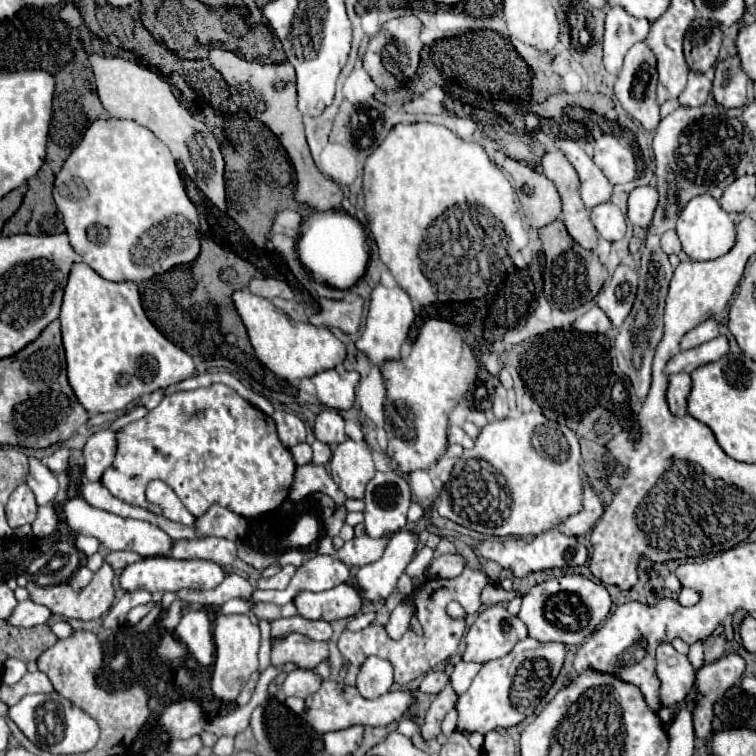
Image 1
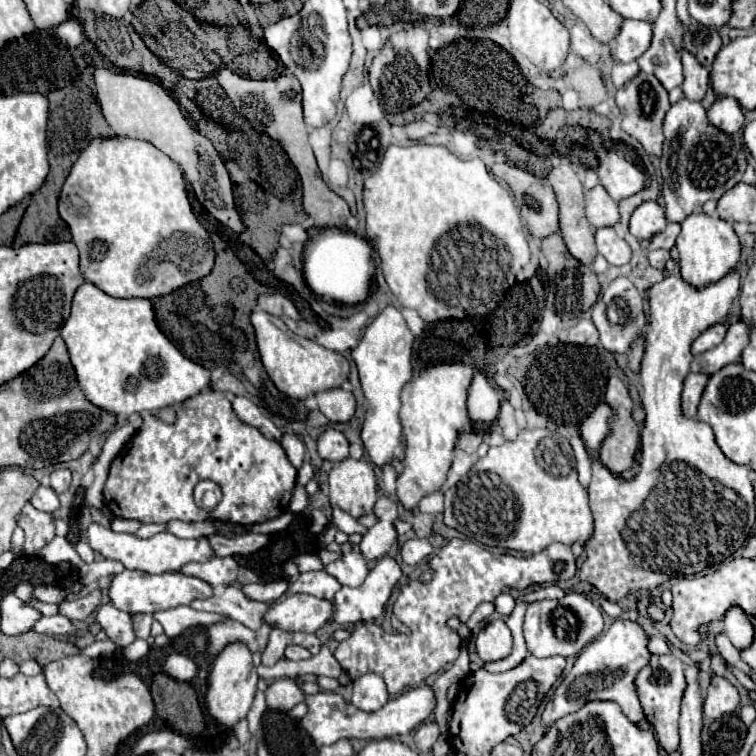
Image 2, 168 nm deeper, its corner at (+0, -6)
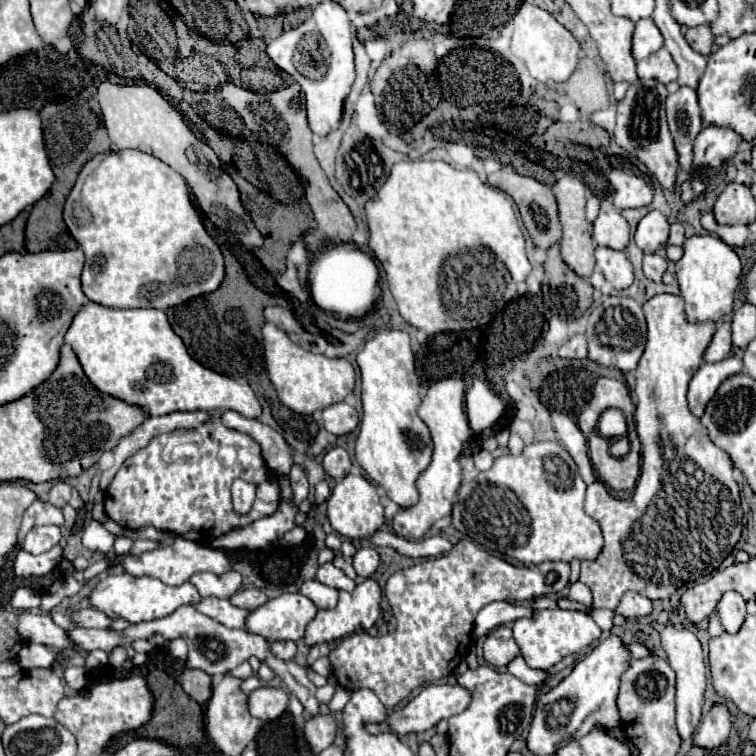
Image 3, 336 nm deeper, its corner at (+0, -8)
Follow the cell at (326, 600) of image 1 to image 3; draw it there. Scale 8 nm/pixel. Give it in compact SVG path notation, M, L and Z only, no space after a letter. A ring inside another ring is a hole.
M281 594L249 612L245 630L263 636L267 642L301 640L305 626L315 618L315 604L303 594Z

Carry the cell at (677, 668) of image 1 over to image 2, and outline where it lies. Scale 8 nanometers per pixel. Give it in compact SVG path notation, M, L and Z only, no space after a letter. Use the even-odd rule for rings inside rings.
M671 654L651 656L649 664L639 672L639 676L635 680L643 712L645 712L647 720L653 724L653 728L657 732L657 740L665 748L665 752L673 752L679 746L679 712L681 712L681 698L685 692L683 670L685 670L685 664Z

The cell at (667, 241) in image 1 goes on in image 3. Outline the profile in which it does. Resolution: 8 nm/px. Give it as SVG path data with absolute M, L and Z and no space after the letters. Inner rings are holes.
M645 254L643 256L643 274L653 280L653 282L661 282L661 276L667 270L667 260L661 254Z

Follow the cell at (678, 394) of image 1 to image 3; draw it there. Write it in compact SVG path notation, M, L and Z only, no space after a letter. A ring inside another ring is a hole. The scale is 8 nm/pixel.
M731 356L727 360L721 362L711 362L711 364L703 364L691 384L689 384L689 408L695 416L703 416L703 410L707 406L707 402L715 396L717 388L721 386L721 382L733 374L739 374L743 370L743 360L739 356Z

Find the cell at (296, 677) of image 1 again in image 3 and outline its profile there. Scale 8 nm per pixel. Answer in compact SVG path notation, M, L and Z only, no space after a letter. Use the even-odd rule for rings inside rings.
M261 686L247 694L249 712L263 722L271 722L277 716L281 716L287 708L287 702L289 702L289 694L281 688Z

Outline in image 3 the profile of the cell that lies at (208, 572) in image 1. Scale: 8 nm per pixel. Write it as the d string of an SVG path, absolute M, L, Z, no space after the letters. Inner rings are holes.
M125 572L111 574L111 576L99 580L89 594L89 604L95 610L101 610L109 618L123 618L131 624L165 618L171 612L175 612L179 606L197 604L199 600L201 600L201 596L191 582L185 582L181 586L167 586L157 578L135 578L135 576L125 574Z

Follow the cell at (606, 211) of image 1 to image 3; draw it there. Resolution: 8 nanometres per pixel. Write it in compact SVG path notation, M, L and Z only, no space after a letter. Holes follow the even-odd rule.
M599 246L595 250L595 262L607 282L611 282L617 290L625 290L633 284L633 266L627 260L625 252Z

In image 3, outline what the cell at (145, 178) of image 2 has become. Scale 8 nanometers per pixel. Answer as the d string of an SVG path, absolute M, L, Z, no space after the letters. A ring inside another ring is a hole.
M121 150L89 160L65 202L65 224L85 252L81 282L85 296L95 304L167 310L195 296L215 292L225 278L223 254L195 212L183 176L151 154Z

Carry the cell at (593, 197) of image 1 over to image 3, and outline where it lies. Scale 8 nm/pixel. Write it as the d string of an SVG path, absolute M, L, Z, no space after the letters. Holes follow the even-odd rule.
M609 198L601 200L601 212L593 224L593 240L599 246L609 246L613 250L625 250L631 232L627 220L617 212Z

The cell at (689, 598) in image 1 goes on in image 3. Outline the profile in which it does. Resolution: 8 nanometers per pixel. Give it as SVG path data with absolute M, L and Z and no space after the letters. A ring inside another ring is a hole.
M667 624L661 630L661 648L667 654L669 666L677 674L677 728L679 728L679 734L681 734L681 738L691 738L697 722L701 720L703 692L705 692L705 680L707 680L703 650L701 650L697 636L691 630L675 628L673 624Z

